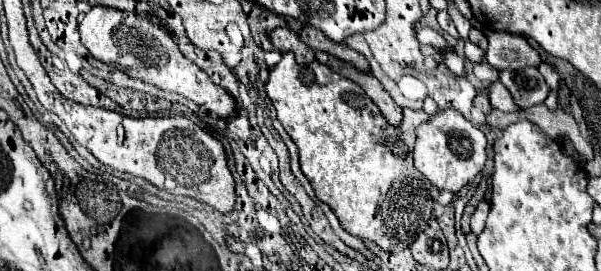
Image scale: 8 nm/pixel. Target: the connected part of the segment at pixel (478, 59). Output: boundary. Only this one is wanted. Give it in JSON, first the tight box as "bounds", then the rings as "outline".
{"bounds":[464,41,484,65],"outline":[[[466,41],[466,47],[464,47],[464,51],[466,51],[466,59],[468,59],[472,65],[478,65],[478,63],[482,63],[482,59],[484,59],[484,51],[482,51],[482,49],[478,49],[474,43]]]}

